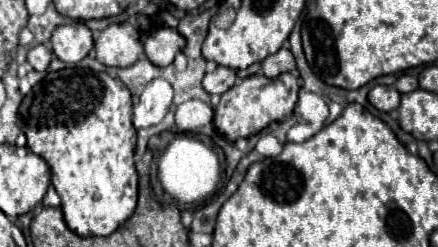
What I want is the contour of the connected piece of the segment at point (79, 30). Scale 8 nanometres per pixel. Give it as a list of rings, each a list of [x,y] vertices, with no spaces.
[[[75,22],[69,26],[57,26],[51,36],[51,48],[59,60],[79,62],[93,48],[91,30],[83,22]]]

